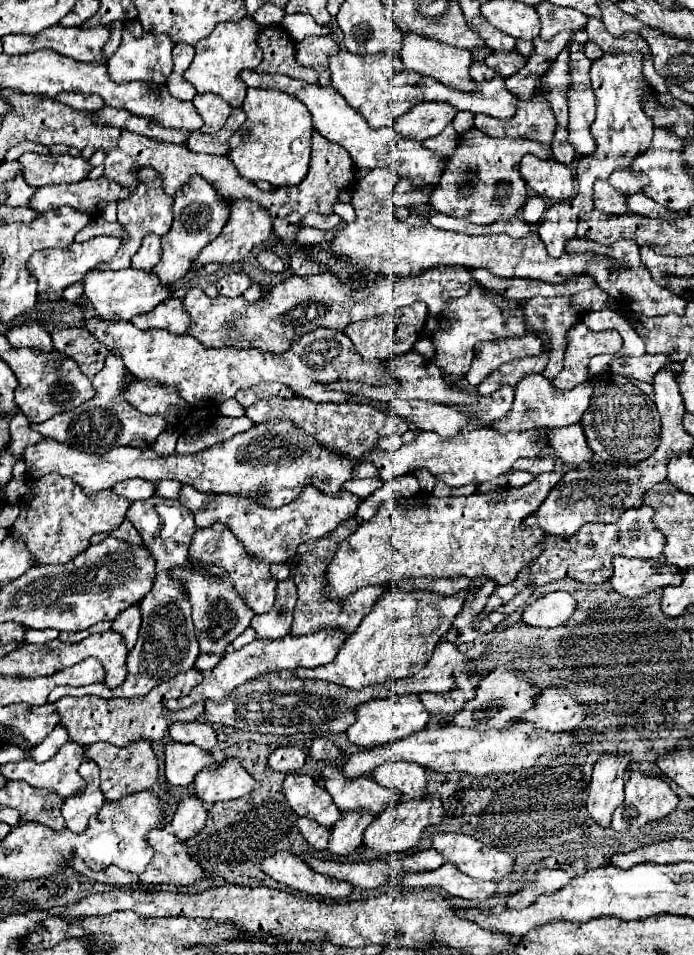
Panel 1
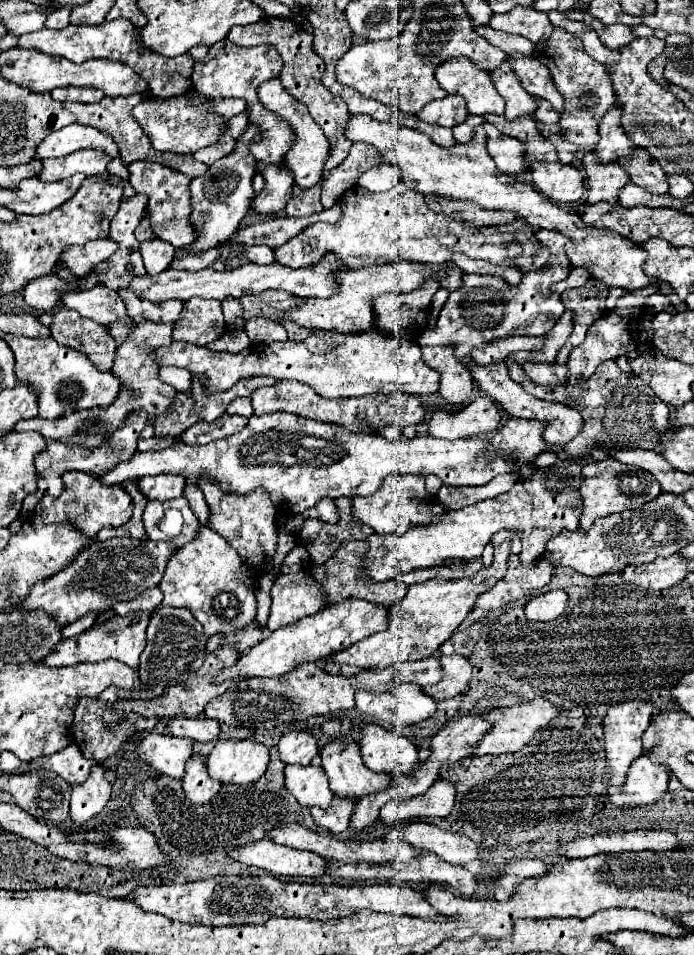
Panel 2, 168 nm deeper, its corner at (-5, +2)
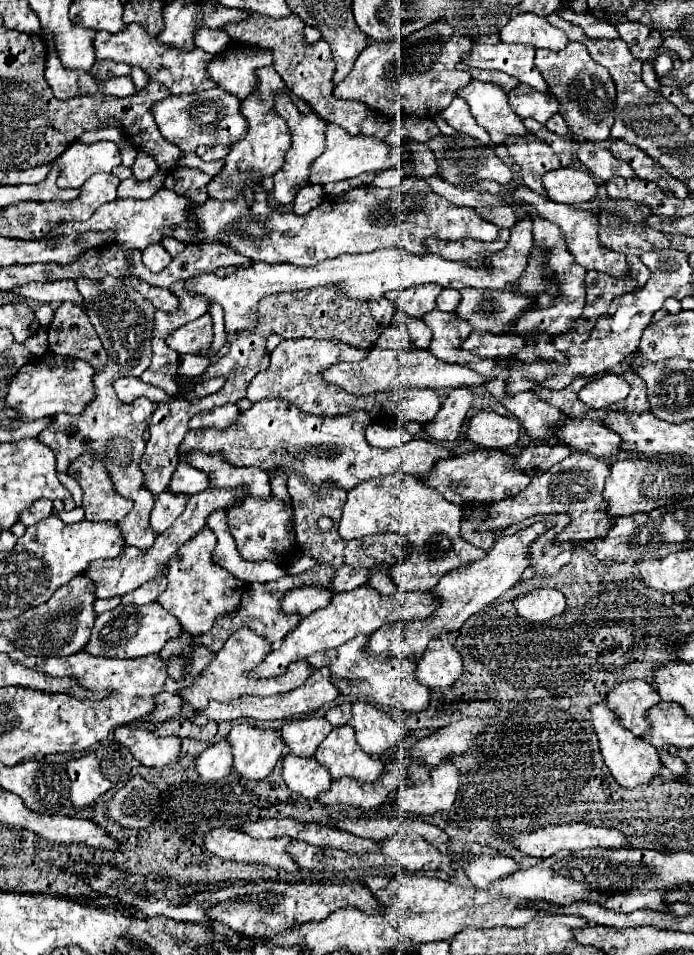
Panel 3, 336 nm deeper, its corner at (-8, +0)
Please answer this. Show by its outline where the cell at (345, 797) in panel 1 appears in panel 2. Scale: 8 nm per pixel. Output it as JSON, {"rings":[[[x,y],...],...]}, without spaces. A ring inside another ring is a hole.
{"rings":[[[336,739],[324,745],[320,751],[322,767],[330,779],[330,789],[336,795],[358,797],[384,791],[390,785],[390,775],[370,771],[360,757],[356,741]]]}

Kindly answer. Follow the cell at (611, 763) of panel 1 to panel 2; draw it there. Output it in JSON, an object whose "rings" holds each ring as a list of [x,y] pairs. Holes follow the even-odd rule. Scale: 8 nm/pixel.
{"rings":[[[632,699],[624,703],[616,703],[608,709],[604,717],[604,737],[606,737],[606,773],[604,773],[604,785],[610,783],[622,783],[622,775],[626,775],[630,763],[636,759],[636,755],[642,755],[642,733],[650,725],[652,719],[652,705],[650,701]]]}

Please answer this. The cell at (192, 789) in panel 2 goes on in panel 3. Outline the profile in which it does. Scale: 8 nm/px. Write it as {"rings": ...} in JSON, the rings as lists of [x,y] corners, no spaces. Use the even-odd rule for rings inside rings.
{"rings":[[[223,739],[223,741],[207,747],[207,749],[195,759],[195,771],[199,773],[199,777],[201,777],[205,783],[213,783],[213,781],[219,781],[221,777],[229,775],[231,763],[233,763],[231,747],[229,747],[227,741]]]}

